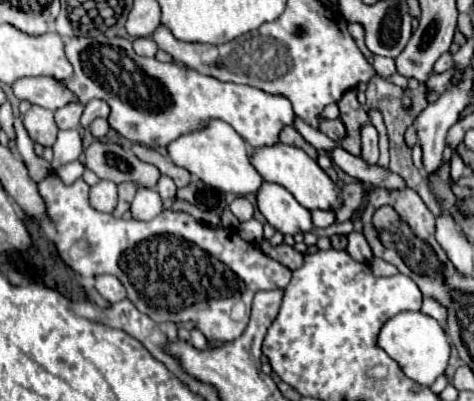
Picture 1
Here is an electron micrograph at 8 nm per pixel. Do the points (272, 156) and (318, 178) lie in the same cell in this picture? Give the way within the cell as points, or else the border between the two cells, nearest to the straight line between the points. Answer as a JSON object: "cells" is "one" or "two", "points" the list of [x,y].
{"cells":"one","points":[[297,162]]}

